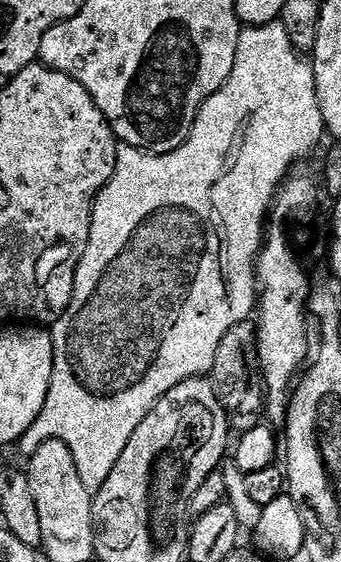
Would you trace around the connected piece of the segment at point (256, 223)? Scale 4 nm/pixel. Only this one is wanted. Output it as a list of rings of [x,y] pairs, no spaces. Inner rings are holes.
[[[277,21],[261,27],[245,26],[241,30],[238,53],[234,53],[234,69],[230,77],[222,89],[218,89],[218,93],[214,93],[201,105],[198,117],[190,129],[190,137],[182,146],[165,155],[154,155],[151,151],[140,151],[136,147],[117,146],[114,173],[92,205],[90,241],[76,267],[72,300],[64,316],[51,328],[54,373],[50,381],[50,393],[46,393],[46,405],[42,405],[42,413],[38,413],[34,425],[30,425],[30,429],[26,429],[18,441],[18,448],[24,457],[31,457],[46,441],[57,439],[70,449],[70,453],[74,453],[74,465],[78,465],[82,485],[86,485],[88,491],[94,493],[106,485],[106,477],[110,477],[110,469],[118,465],[118,457],[122,457],[122,449],[126,449],[130,437],[134,437],[134,429],[146,421],[156,402],[170,393],[174,385],[187,379],[207,376],[214,365],[218,345],[222,345],[222,337],[226,337],[234,325],[247,323],[253,318],[258,307],[256,260],[260,258],[260,249],[266,239],[264,218],[267,217],[268,210],[274,207],[274,200],[282,184],[297,166],[295,163],[306,158],[325,135],[322,113],[318,109],[314,69],[311,62],[296,50],[290,37],[286,37],[286,29]]]

